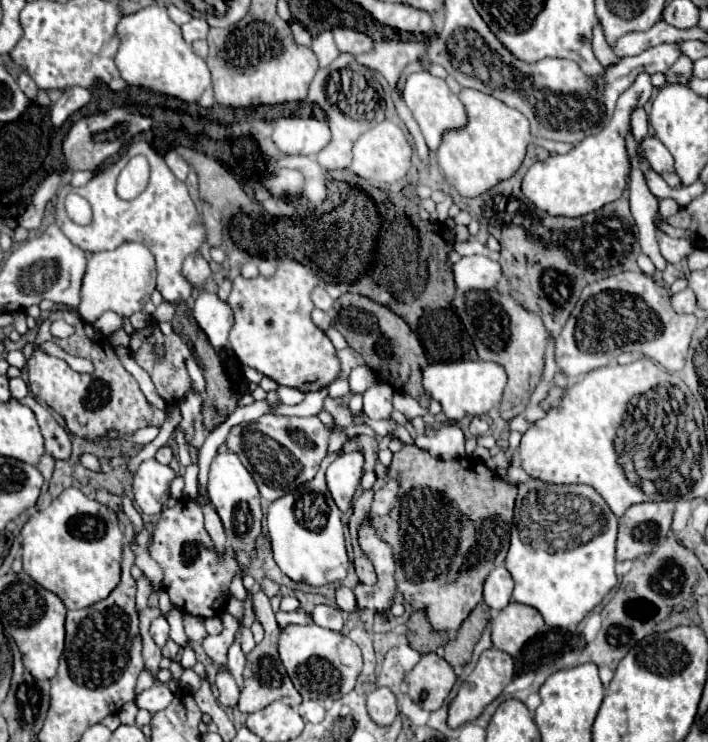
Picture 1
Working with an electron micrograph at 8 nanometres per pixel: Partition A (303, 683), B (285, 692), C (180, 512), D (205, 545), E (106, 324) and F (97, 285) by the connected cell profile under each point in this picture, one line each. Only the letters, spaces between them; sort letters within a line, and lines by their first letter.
A
B
C D
E
F

